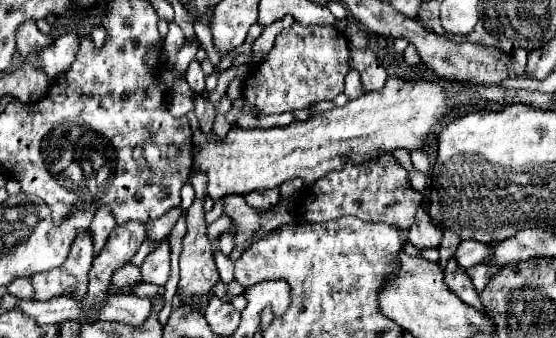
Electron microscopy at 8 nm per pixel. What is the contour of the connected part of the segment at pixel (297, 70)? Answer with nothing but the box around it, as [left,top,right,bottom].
[244,24,350,114]

